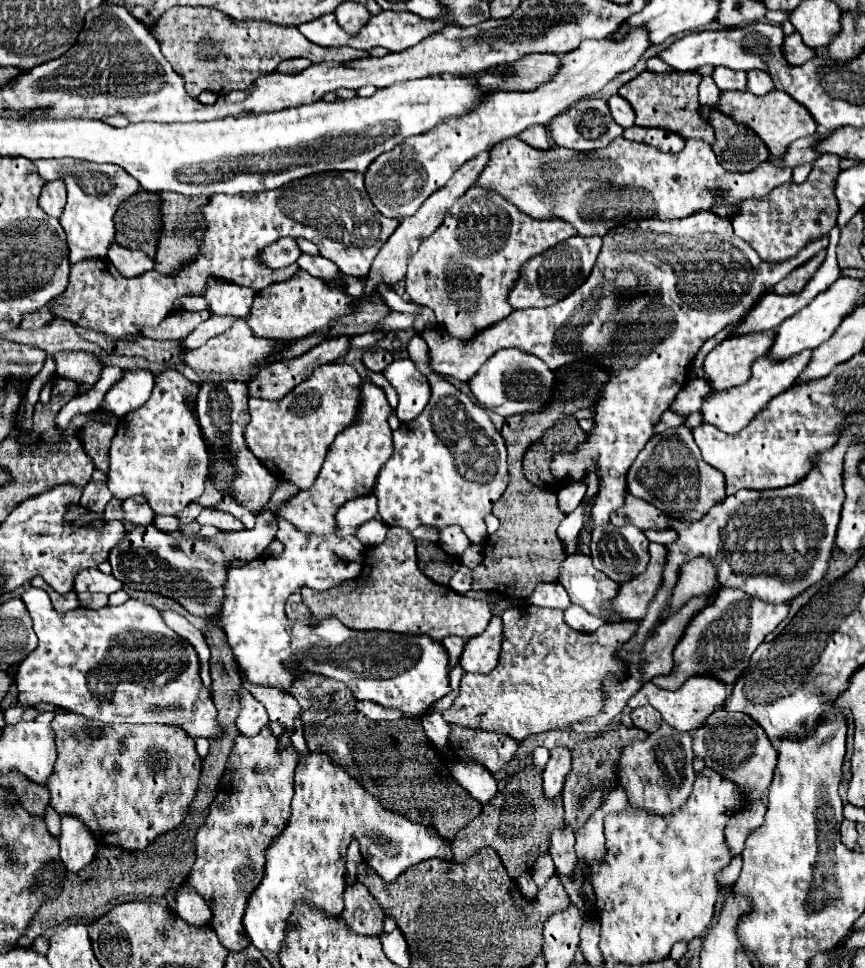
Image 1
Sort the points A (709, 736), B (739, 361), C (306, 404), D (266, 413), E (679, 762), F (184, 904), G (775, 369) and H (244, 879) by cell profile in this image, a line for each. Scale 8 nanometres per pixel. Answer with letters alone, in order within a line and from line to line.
A
B
C D
E
F
G
H

